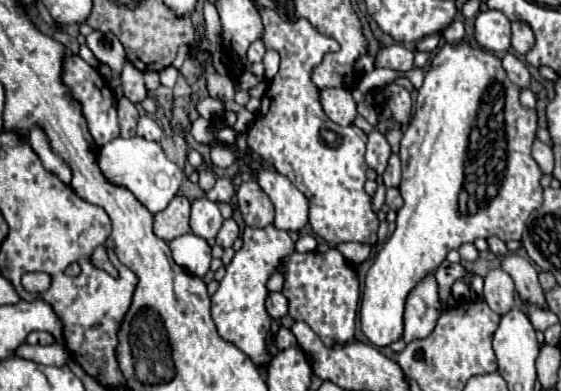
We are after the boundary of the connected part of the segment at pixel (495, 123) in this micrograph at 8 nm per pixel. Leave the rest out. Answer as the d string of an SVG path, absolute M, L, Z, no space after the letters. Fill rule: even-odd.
M468 41L460 47L446 43L434 53L424 83L418 89L416 113L400 145L402 183L398 189L404 205L398 211L394 233L366 275L362 293L360 323L372 345L384 347L402 337L406 295L426 273L432 273L446 259L450 249L458 249L478 237L488 239L496 235L502 241L520 239L526 219L542 205L542 171L530 155L536 133L536 111L522 107L518 95L520 89L506 77L496 55L474 49Z

